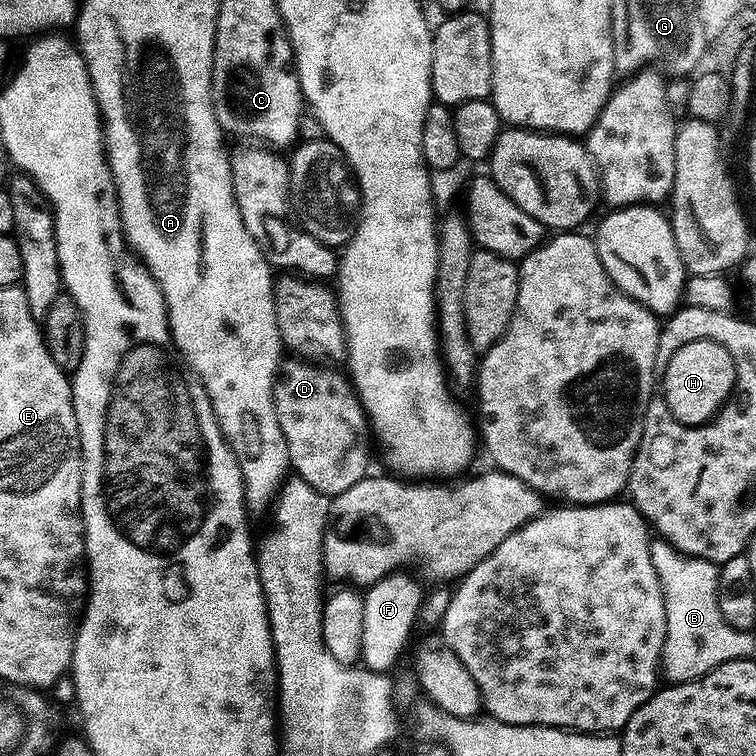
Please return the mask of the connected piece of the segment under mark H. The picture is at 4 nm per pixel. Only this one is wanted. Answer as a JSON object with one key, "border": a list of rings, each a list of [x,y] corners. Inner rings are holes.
{"border":[[[699,339],[672,352],[664,382],[660,385],[660,396],[676,421],[698,426],[709,422],[719,412],[735,381],[736,371],[730,352],[712,339]]]}

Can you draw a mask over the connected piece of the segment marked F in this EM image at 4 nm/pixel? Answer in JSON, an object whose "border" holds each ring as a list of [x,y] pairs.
{"border":[[[395,570],[383,576],[378,582],[367,585],[363,593],[362,610],[362,654],[363,667],[369,672],[391,673],[390,670],[400,660],[412,627],[417,627],[420,614],[421,581],[415,575],[407,576],[407,571]]]}

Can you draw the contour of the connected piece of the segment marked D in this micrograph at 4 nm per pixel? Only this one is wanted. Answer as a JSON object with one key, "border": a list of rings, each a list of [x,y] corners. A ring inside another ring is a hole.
{"border":[[[303,358],[285,359],[276,374],[276,384],[272,388],[278,426],[282,430],[282,438],[286,438],[291,471],[299,479],[314,486],[314,490],[329,498],[342,494],[342,490],[350,490],[354,482],[358,482],[370,472],[368,468],[370,421],[364,414],[364,408],[360,404],[360,398],[352,386],[351,379],[343,371],[335,372],[332,368],[335,367],[325,366],[320,362],[309,362]]]}

